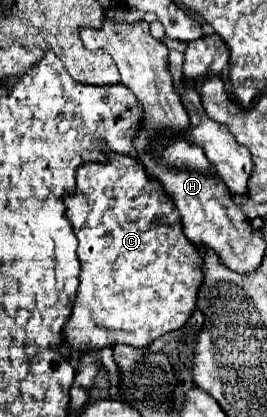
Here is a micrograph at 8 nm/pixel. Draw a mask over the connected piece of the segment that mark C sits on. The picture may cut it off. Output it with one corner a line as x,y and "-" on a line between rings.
110,152
107,161
83,163
77,169
77,191
85,197
85,207
71,211
69,219
79,239
81,285
73,313
65,325
65,355
71,355
73,349
83,353
117,343
147,347
167,331
181,329
193,315
197,291
203,283
203,275
199,275
199,251
191,243
185,243
181,217
173,199
164,198
161,184
157,183
159,195
155,201
155,191
149,187
151,181
145,175
143,163
129,155

